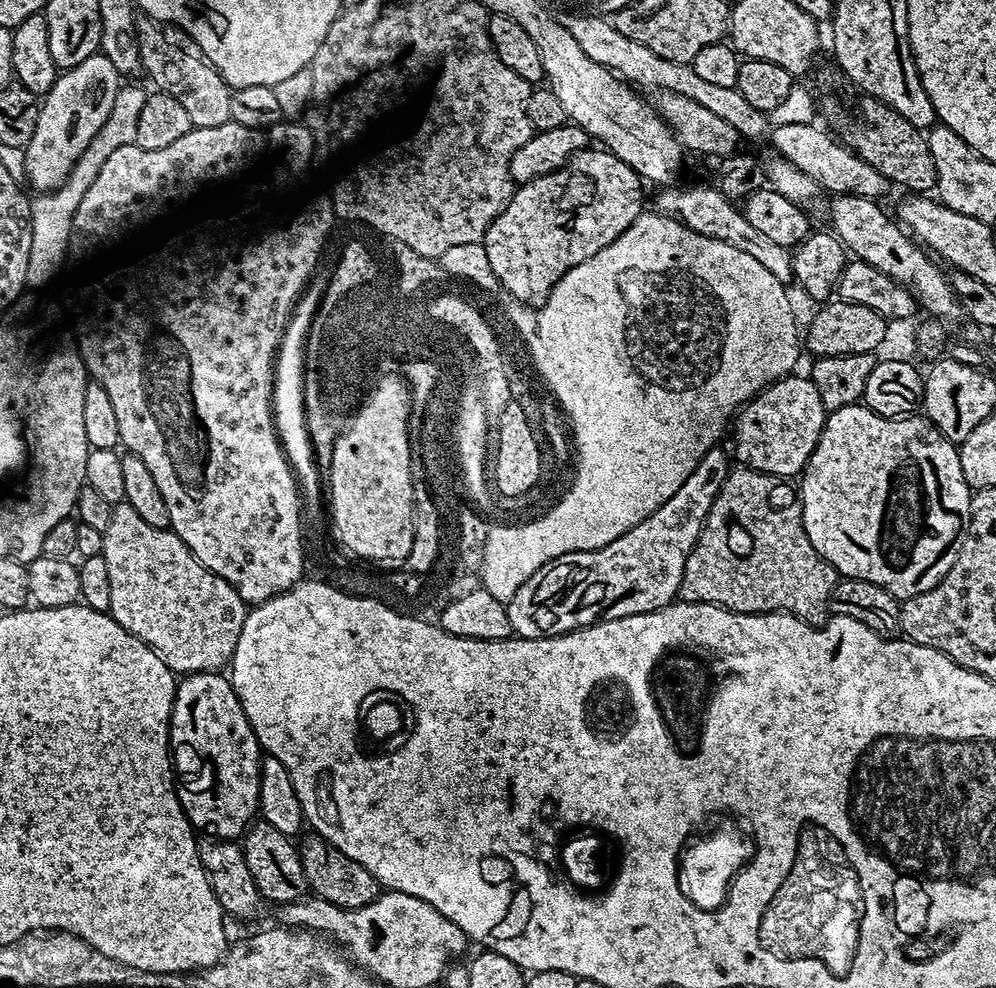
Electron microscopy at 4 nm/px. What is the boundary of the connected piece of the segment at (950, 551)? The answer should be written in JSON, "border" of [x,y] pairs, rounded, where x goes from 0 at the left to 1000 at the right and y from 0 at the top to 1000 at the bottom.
{"border":[[[863,407],[843,413],[839,417],[830,418],[825,439],[813,460],[811,470],[802,483],[801,497],[803,499],[803,510],[807,513],[805,516],[807,535],[817,553],[817,557],[821,557],[824,565],[835,572],[844,584],[852,587],[878,589],[878,593],[886,593],[895,603],[901,605],[926,601],[930,597],[942,593],[942,589],[946,589],[946,585],[952,580],[954,573],[958,573],[959,558],[964,553],[970,529],[974,524],[974,508],[977,499],[977,495],[972,493],[970,484],[966,480],[966,468],[961,450],[957,446],[951,445],[937,431],[935,425],[924,419],[890,423],[878,419]]]}

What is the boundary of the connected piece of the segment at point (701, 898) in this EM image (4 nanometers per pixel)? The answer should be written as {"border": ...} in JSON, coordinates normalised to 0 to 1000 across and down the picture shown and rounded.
{"border":[[[715,818],[715,822],[707,822],[707,826],[687,842],[675,865],[675,891],[680,905],[691,919],[703,922],[706,927],[720,927],[727,923],[743,887],[759,874],[763,856],[764,849],[757,832],[750,830],[746,822],[739,822],[736,818]]]}

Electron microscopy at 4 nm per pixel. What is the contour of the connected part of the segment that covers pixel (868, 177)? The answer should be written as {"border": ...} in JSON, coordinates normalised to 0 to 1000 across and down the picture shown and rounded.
{"border":[[[798,124],[796,127],[778,127],[771,136],[775,152],[791,164],[805,172],[810,179],[818,182],[819,186],[834,197],[854,197],[885,201],[896,192],[896,187],[888,177],[883,176],[878,168],[867,161],[861,160],[852,153],[830,132],[825,132],[820,124]]]}

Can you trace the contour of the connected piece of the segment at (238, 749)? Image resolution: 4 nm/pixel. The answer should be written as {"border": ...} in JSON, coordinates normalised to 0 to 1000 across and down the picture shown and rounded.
{"border":[[[220,679],[194,680],[178,691],[177,710],[173,716],[171,760],[179,786],[177,803],[194,839],[215,850],[237,852],[249,841],[261,821],[263,758],[255,739],[249,735],[247,719],[243,719],[243,711],[239,711],[232,687],[221,683],[225,682]]]}

